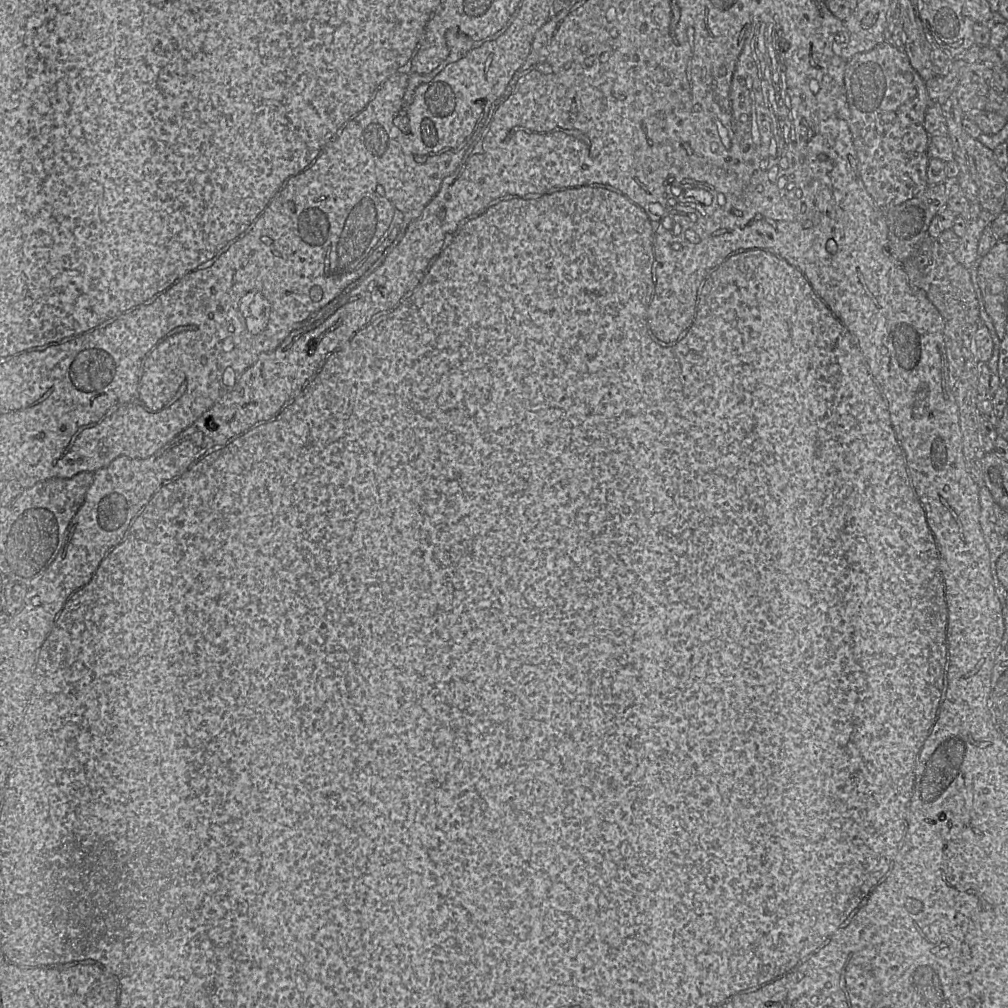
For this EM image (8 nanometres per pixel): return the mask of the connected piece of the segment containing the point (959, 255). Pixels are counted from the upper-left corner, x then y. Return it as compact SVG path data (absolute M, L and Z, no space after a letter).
M982 209L978 217L968 223L966 233L960 238L958 248L953 251L955 259L964 267L970 269L978 258L978 244L981 234L996 217L997 215Z

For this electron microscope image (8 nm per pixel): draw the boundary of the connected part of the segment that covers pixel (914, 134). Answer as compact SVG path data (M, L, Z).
M883 41L872 50L858 53L846 62L844 85L859 174L867 193L883 209L890 209L912 199L929 186L927 167L931 136L924 128L924 118L930 102L925 81L912 67L904 50Z

